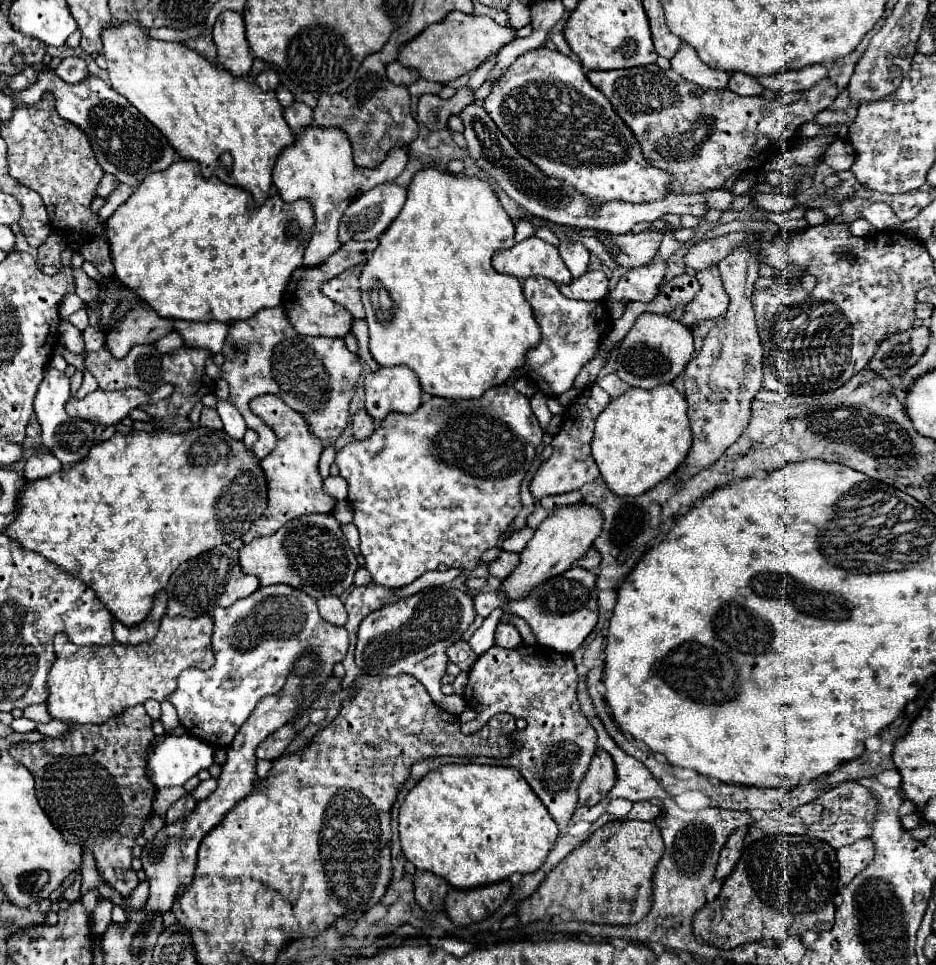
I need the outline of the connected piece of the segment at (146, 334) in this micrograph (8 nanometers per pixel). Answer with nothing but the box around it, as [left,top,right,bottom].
[105,307,173,357]

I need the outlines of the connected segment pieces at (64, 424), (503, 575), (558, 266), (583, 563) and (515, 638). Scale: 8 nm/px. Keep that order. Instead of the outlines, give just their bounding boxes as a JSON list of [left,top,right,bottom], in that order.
[[35,363,93,463],[489,551,521,579],[493,237,571,283],[577,547,599,571],[495,623,521,649]]

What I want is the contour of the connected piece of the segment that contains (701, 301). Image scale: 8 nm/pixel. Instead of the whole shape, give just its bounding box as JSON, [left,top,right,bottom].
[683,265,727,327]

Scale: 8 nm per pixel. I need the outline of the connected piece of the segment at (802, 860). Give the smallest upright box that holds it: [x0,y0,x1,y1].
[693,835,837,949]

